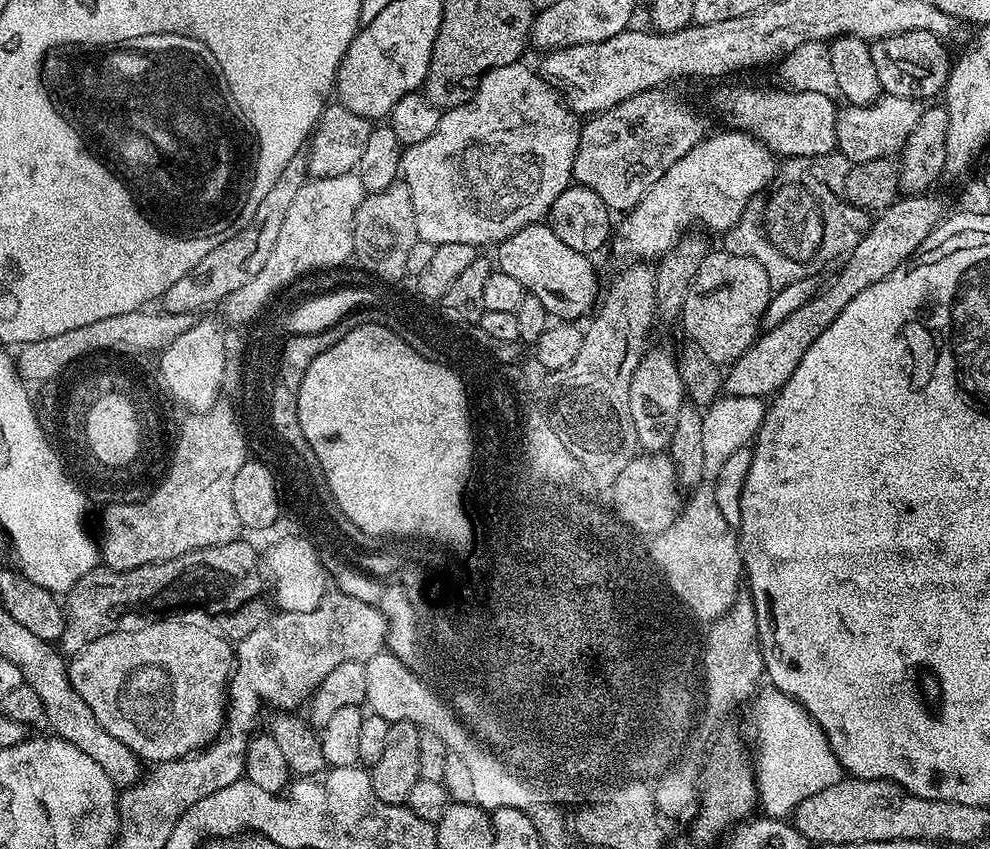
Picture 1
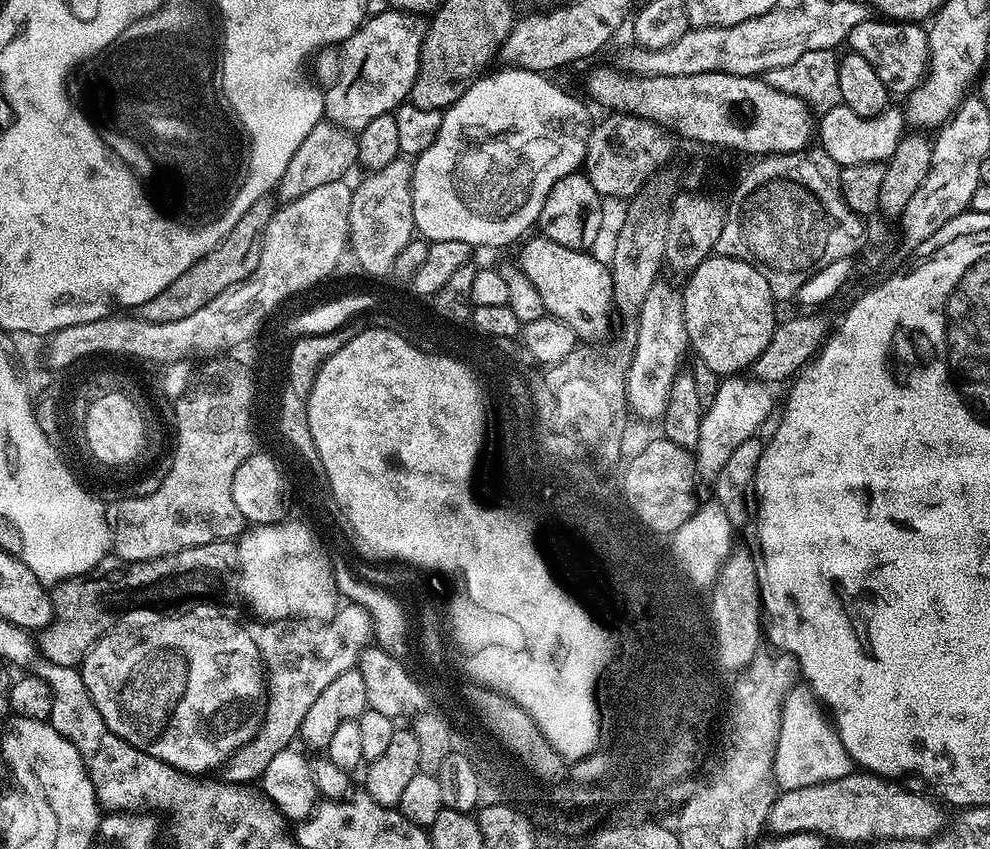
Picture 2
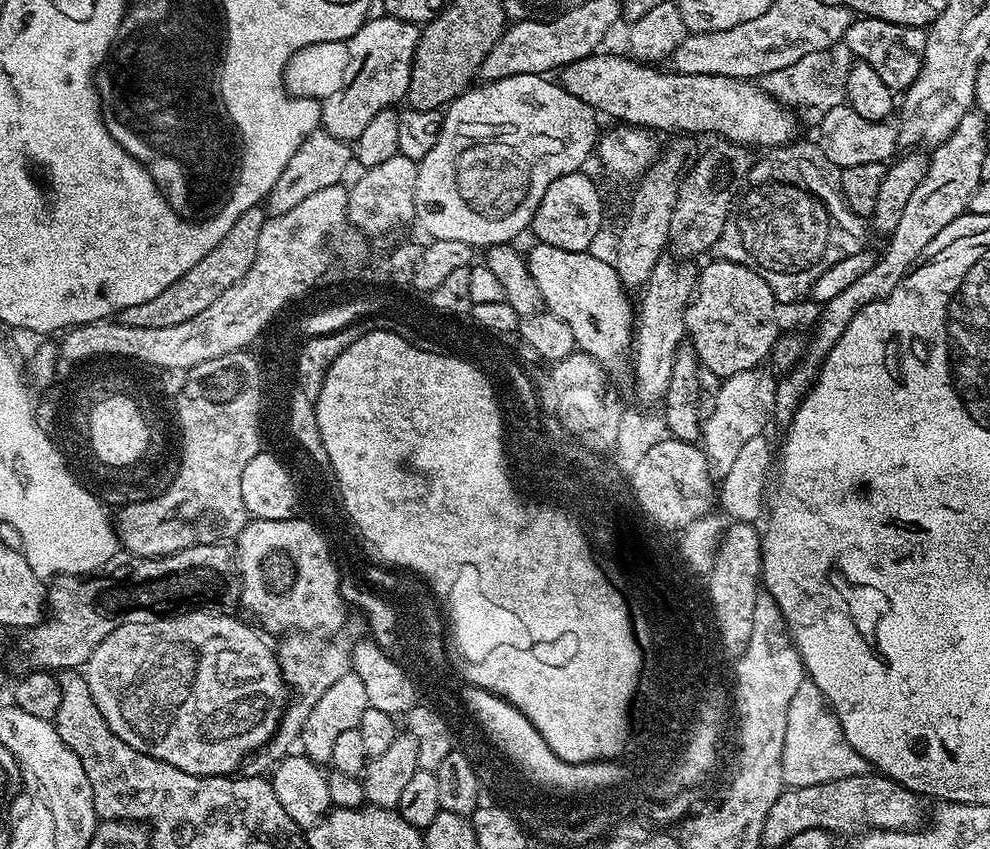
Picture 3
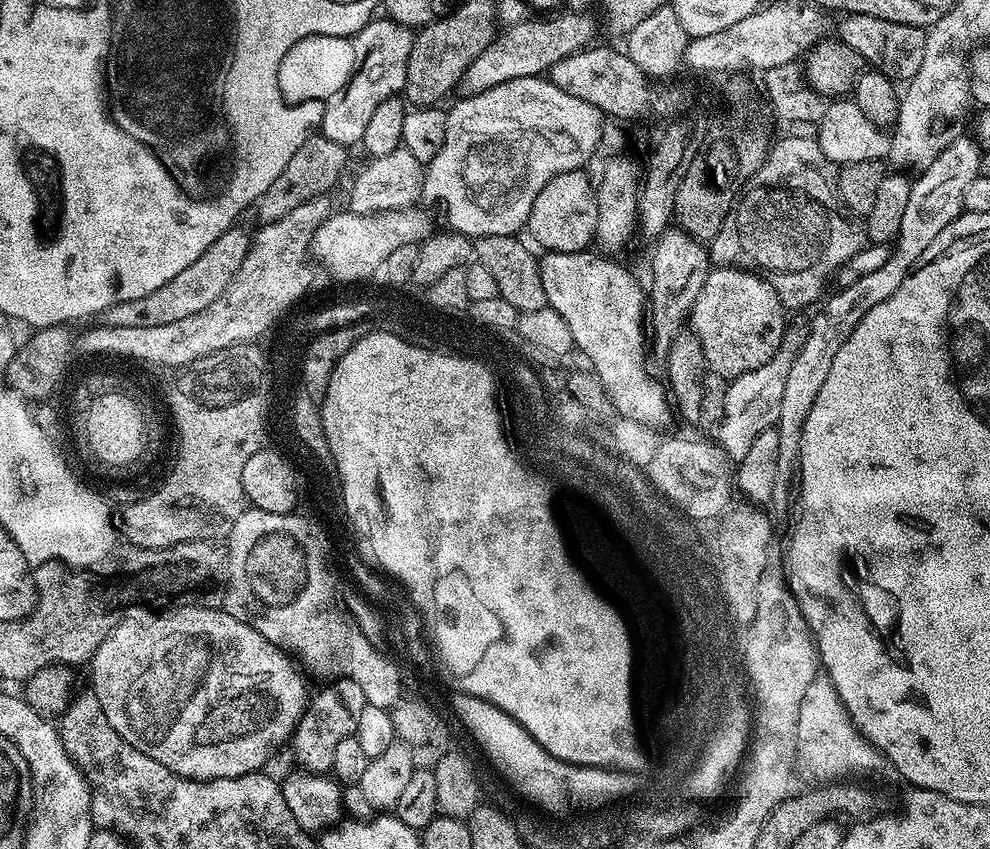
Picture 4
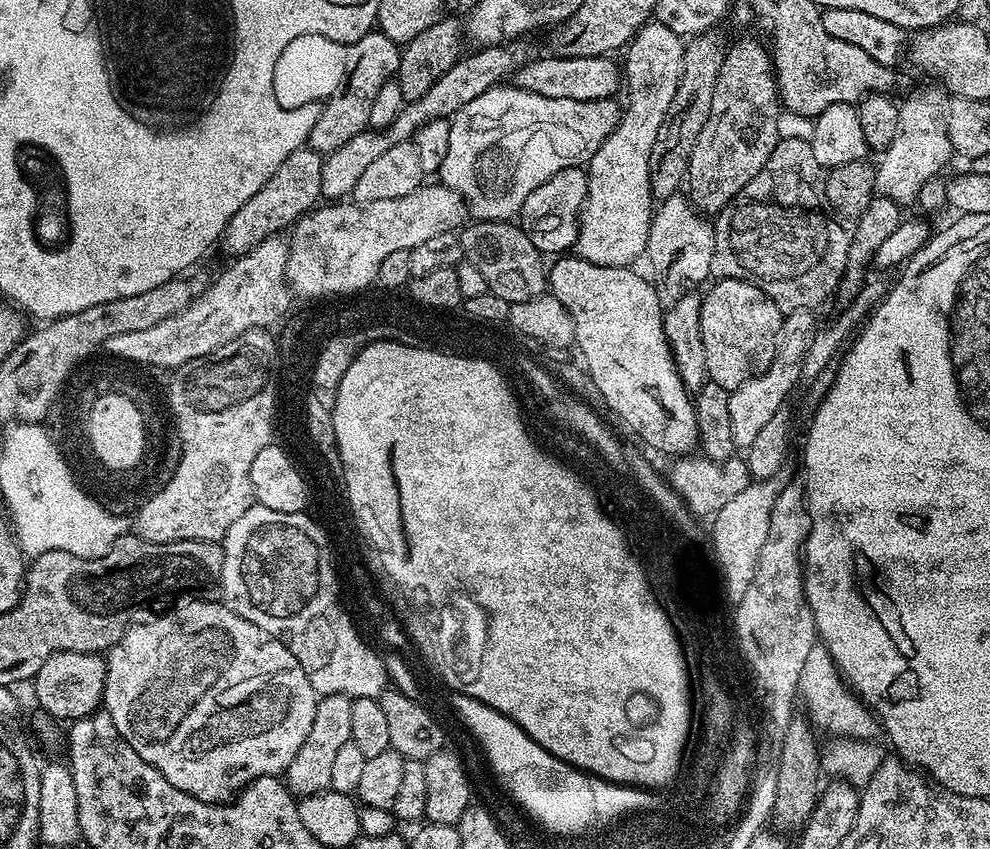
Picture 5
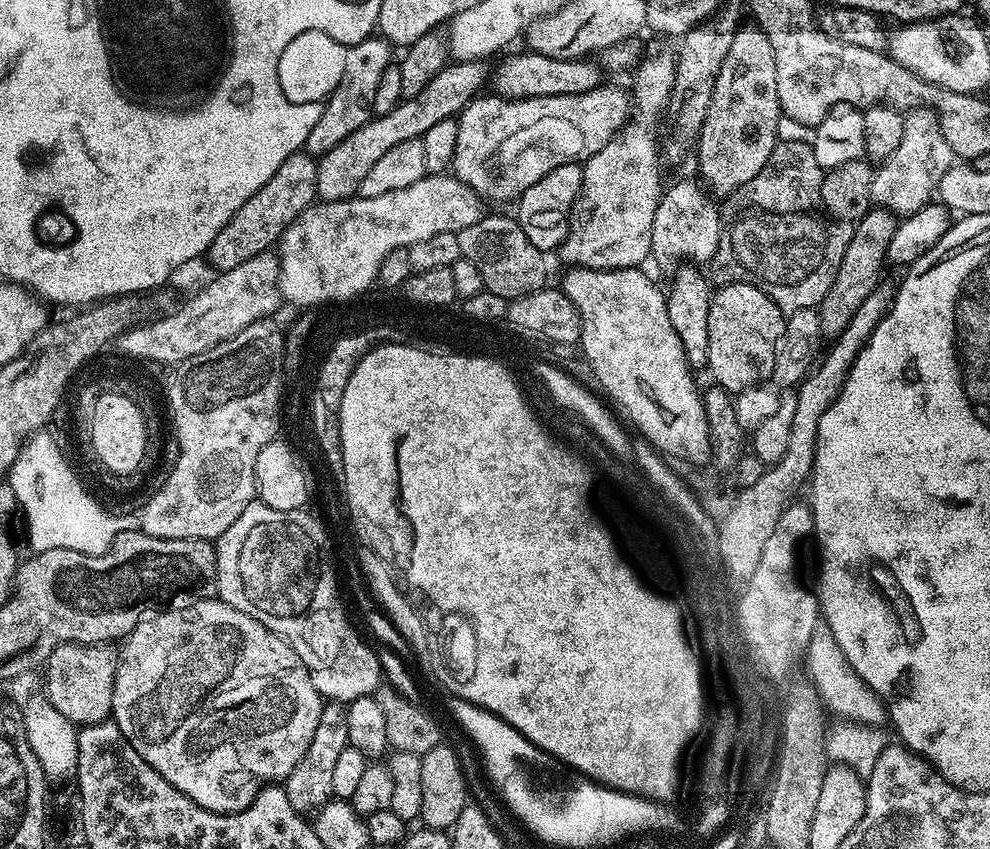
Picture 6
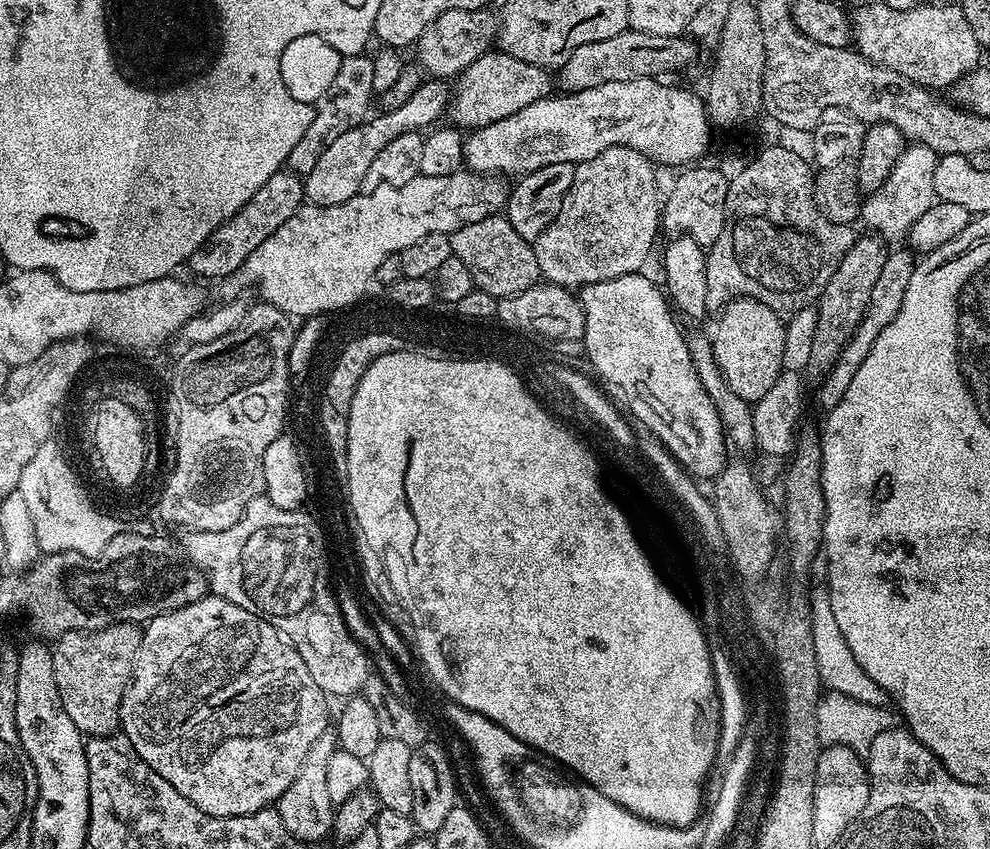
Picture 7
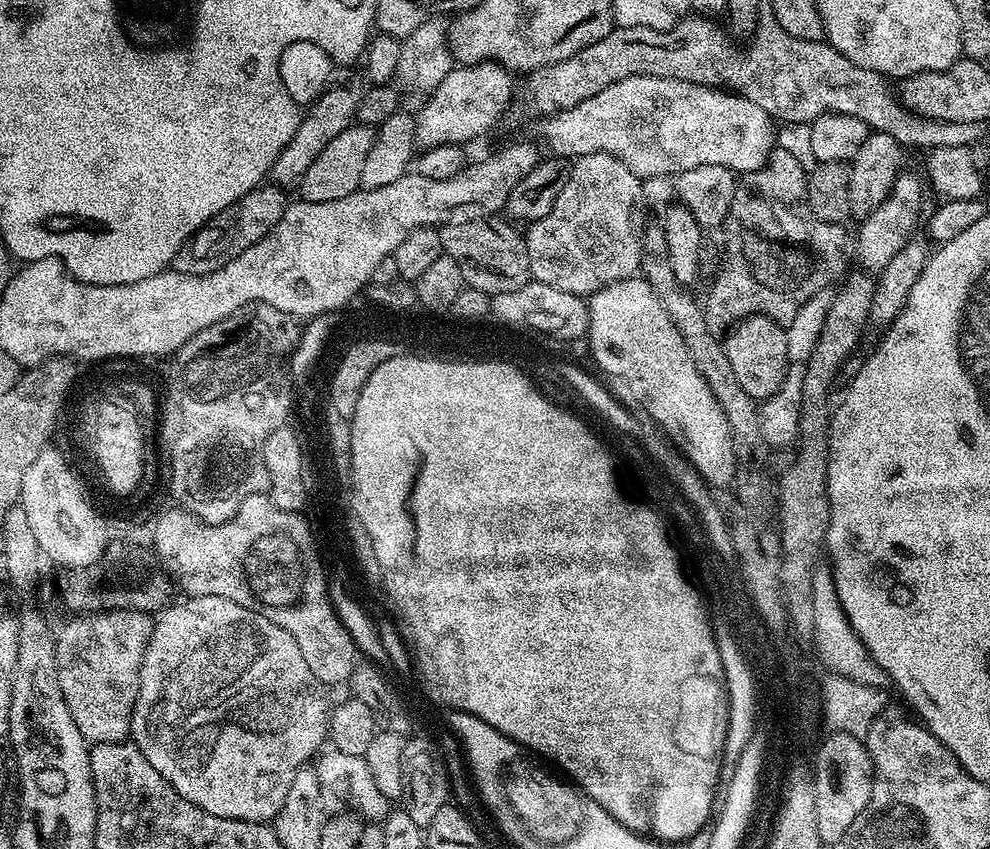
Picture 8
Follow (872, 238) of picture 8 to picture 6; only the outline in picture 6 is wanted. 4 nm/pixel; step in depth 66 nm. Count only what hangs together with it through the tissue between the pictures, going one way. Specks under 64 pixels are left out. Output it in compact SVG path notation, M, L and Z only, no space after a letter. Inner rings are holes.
M918 110L905 115L902 126L902 142L873 171L870 198L873 205L884 208L897 218L908 217L933 199L939 189L942 174L950 170L954 157L950 144L941 134L939 123L927 111Z

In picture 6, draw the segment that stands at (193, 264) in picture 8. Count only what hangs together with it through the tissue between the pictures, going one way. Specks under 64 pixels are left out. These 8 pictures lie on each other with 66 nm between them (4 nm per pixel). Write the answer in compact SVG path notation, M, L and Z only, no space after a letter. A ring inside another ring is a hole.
M298 151L286 158L286 162L278 166L274 178L270 178L270 182L266 182L266 186L262 186L262 190L258 190L258 194L254 194L254 198L250 198L246 206L242 206L242 210L238 210L238 214L234 214L234 218L230 218L226 226L222 226L222 230L218 230L218 238L210 242L206 260L216 267L217 273L234 270L234 266L242 266L242 262L269 251L279 241L281 234L296 221L298 214L307 210L316 199L316 160L303 151Z

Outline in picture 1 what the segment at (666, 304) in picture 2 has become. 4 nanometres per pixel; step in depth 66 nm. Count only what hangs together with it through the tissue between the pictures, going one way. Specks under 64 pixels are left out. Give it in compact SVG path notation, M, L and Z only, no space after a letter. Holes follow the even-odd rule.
M649 351L640 364L635 368L634 374L631 376L630 382L630 416L634 422L637 445L645 453L663 453L673 437L675 423L678 420L678 412L685 403L684 383L681 374L678 373L676 364L677 359L672 355L666 356L662 351Z

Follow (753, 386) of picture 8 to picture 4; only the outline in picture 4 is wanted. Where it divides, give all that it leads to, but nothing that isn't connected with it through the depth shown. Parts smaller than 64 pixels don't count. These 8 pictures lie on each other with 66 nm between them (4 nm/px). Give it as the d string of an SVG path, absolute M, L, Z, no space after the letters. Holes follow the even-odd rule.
M713 267L690 311L691 322L691 331L695 332L698 342L702 342L702 354L709 369L718 373L723 380L731 382L742 374L750 374L750 370L758 370L758 366L766 366L766 362L774 358L784 337L786 309L776 291L762 277L753 272L743 272L740 268Z

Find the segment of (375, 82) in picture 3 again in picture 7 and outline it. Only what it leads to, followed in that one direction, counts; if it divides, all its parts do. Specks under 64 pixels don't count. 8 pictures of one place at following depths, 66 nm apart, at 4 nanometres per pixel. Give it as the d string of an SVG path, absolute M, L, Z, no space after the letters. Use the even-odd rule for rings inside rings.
M361 54L359 56L343 57L338 66L338 74L334 82L330 83L329 92L319 103L315 105L316 113L314 122L302 134L302 139L294 150L290 150L290 158L287 167L298 176L304 177L314 170L314 162L318 162L319 156L338 138L338 134L346 134L354 126L365 123L370 115L368 107L374 104L374 66L372 56Z

